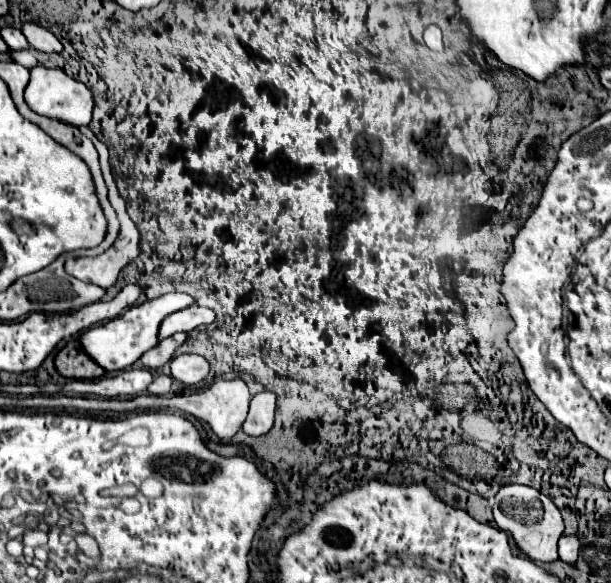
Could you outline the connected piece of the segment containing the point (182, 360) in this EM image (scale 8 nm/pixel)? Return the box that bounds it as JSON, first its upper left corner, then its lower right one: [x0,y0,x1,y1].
[171,354,209,384]

